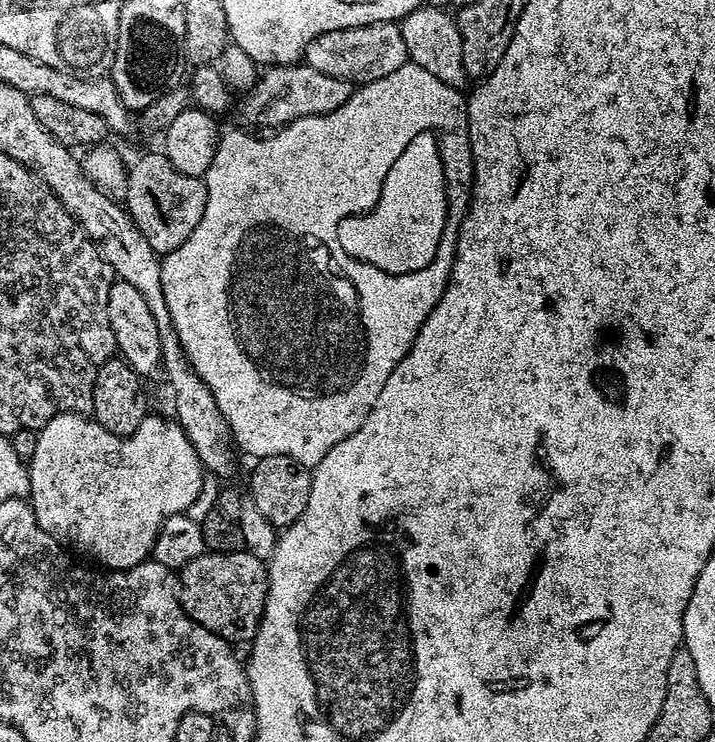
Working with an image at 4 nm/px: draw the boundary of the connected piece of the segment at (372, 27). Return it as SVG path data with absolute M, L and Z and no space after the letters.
M396 22L354 26L346 30L330 30L314 38L314 42L310 42L310 46L304 52L304 60L314 70L322 70L322 74L347 80L353 86L386 78L386 74L394 74L398 66L409 63L402 30Z

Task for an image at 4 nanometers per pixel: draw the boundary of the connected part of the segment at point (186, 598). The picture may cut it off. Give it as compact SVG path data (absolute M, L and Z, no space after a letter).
M205 551L179 569L178 595L184 613L206 630L239 646L256 637L268 593L265 561L246 551Z

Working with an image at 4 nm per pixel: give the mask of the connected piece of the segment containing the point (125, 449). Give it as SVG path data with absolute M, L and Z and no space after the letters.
M61 412L50 418L35 436L36 445L28 464L28 496L38 526L50 538L67 545L77 557L89 556L108 570L125 572L149 559L163 521L171 515L187 513L204 488L205 468L192 449L190 438L172 418L163 420L149 414L134 434L115 436L94 418Z

